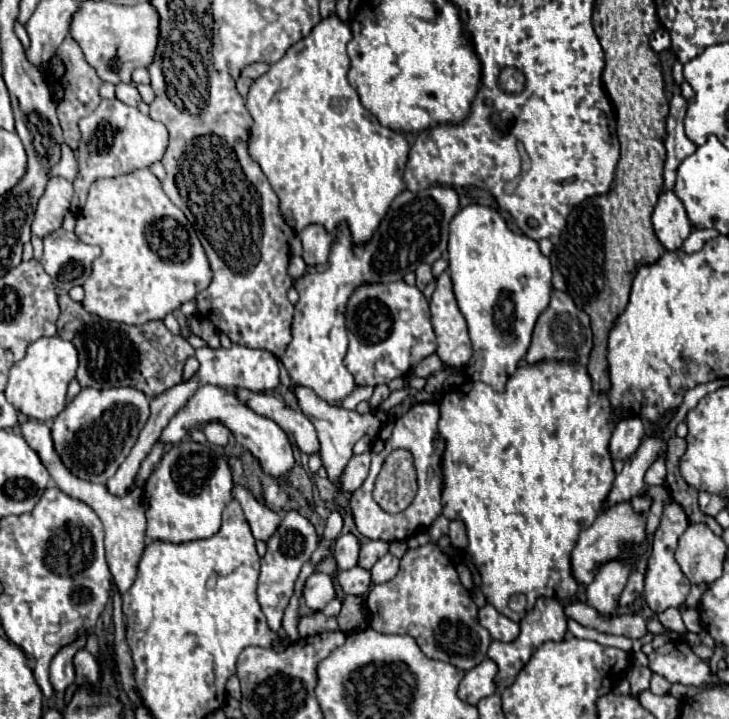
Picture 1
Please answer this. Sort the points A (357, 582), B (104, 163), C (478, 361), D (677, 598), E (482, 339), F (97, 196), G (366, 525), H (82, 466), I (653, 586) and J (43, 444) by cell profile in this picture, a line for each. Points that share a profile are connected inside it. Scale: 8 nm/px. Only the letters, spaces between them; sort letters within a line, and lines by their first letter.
A
B
C E
D I
F
G
H
J

